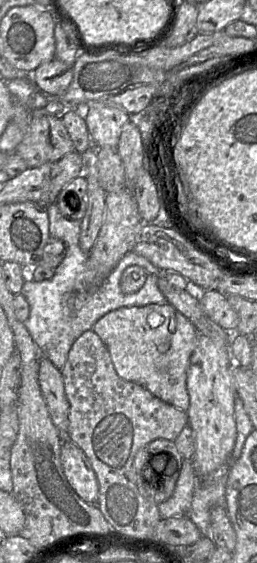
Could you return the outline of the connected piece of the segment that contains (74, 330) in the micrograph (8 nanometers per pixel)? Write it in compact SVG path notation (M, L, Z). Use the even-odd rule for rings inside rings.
M55 203L47 206L49 219L50 240L61 240L65 245L65 257L56 267L52 278L37 282L28 278L21 289L21 294L29 304L30 313L24 322L29 334L36 344L41 356L61 370L67 360L69 350L74 341L85 331L92 330L98 319L106 313L121 307L146 306L149 304L164 304L166 298L158 287L161 271L143 256L130 251L118 262L102 285L90 294L80 309L74 308L75 282L84 271L88 260L88 252L84 252L79 245L81 220L67 220L60 213ZM132 265L138 265L148 273L143 287L135 293L124 294L120 289L120 278L123 271Z

